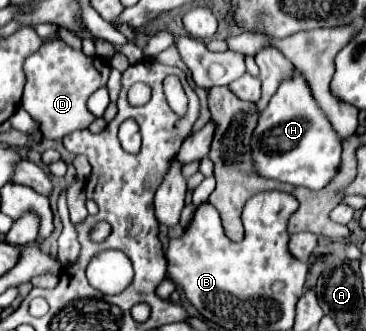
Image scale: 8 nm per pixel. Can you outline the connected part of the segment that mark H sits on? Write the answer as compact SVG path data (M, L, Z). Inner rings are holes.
M297 69L279 83L277 93L263 109L255 127L255 137L251 139L251 149L255 167L269 179L317 191L335 175L341 161L341 137L317 105L307 79Z

